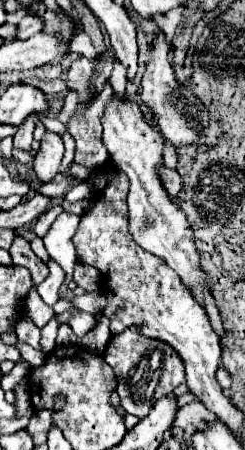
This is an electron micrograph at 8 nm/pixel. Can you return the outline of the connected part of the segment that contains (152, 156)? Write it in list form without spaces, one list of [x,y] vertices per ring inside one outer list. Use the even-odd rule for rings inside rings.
[[[113,93],[113,99],[105,105],[101,125],[103,125],[103,145],[107,147],[111,161],[117,163],[117,167],[129,177],[131,183],[127,197],[129,231],[145,251],[163,257],[167,265],[175,269],[181,279],[185,279],[185,285],[193,291],[199,303],[205,305],[203,293],[211,291],[211,283],[199,265],[197,249],[193,245],[193,229],[185,219],[183,211],[175,203],[171,203],[157,177],[157,165],[163,163],[161,149],[165,145],[161,133],[145,121],[145,115],[137,103],[129,101],[119,93]]]

